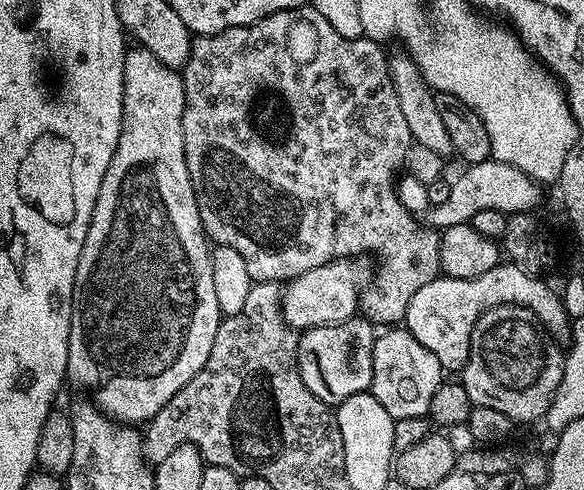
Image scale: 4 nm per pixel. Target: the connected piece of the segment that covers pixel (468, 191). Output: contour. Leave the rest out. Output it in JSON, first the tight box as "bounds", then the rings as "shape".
{"bounds":[427,159,542,230],"shape":[[[490,159],[478,165],[470,165],[464,171],[466,173],[458,181],[452,182],[450,198],[429,209],[427,221],[430,226],[442,230],[452,225],[463,225],[472,222],[473,216],[484,209],[512,215],[533,213],[541,205],[542,182],[519,171],[519,167],[511,163]]]}

